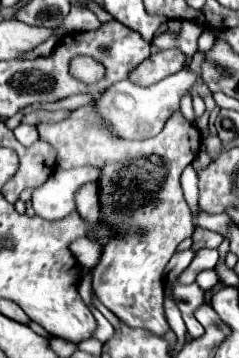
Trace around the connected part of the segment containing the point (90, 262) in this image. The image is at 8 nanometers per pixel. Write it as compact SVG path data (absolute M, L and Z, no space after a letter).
M80 238L76 242L70 244L70 250L78 256L78 262L86 268L86 270L94 270L98 266L98 258L102 256L102 242L92 242L88 238Z

